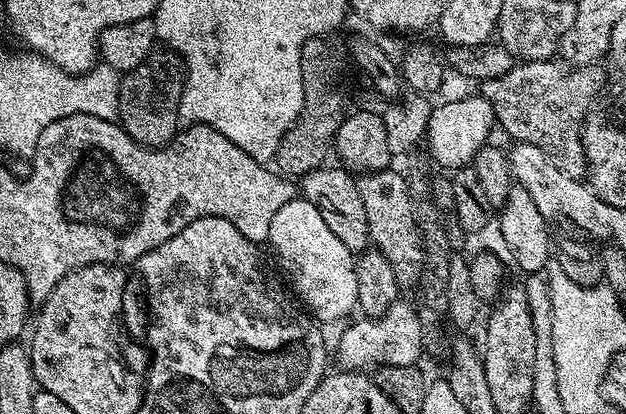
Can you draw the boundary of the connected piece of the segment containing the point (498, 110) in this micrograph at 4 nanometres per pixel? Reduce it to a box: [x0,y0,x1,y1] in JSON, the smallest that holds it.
[480,59,604,178]

